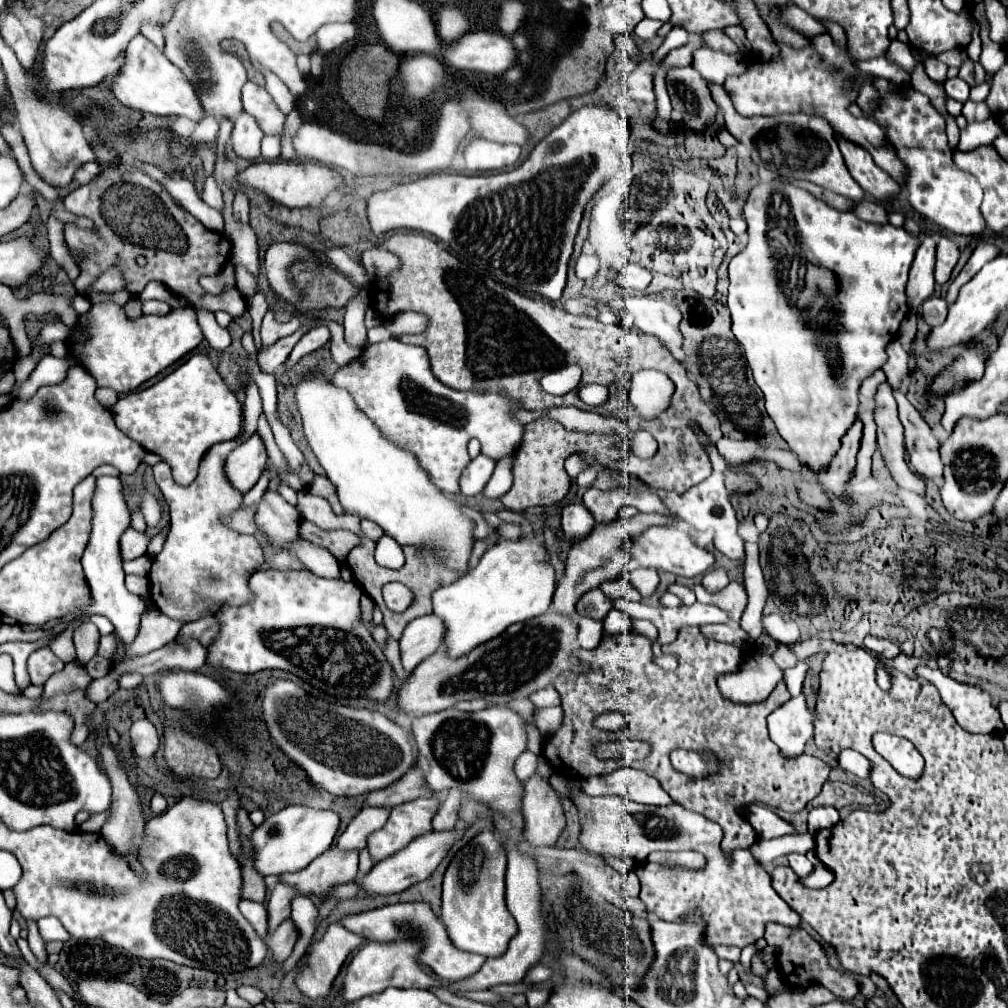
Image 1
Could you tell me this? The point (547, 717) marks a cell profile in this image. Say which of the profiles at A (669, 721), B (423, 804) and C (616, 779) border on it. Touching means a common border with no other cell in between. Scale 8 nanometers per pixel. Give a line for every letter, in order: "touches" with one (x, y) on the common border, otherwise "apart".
A: touches (559, 724)
B: apart
C: apart

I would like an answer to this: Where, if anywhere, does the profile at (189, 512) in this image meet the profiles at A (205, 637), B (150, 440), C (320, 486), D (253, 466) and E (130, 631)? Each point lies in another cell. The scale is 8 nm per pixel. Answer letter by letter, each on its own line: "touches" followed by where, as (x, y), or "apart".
A: touches (195, 620)
B: touches (198, 465)
C: apart
D: touches (227, 476)
E: touches (153, 603)

